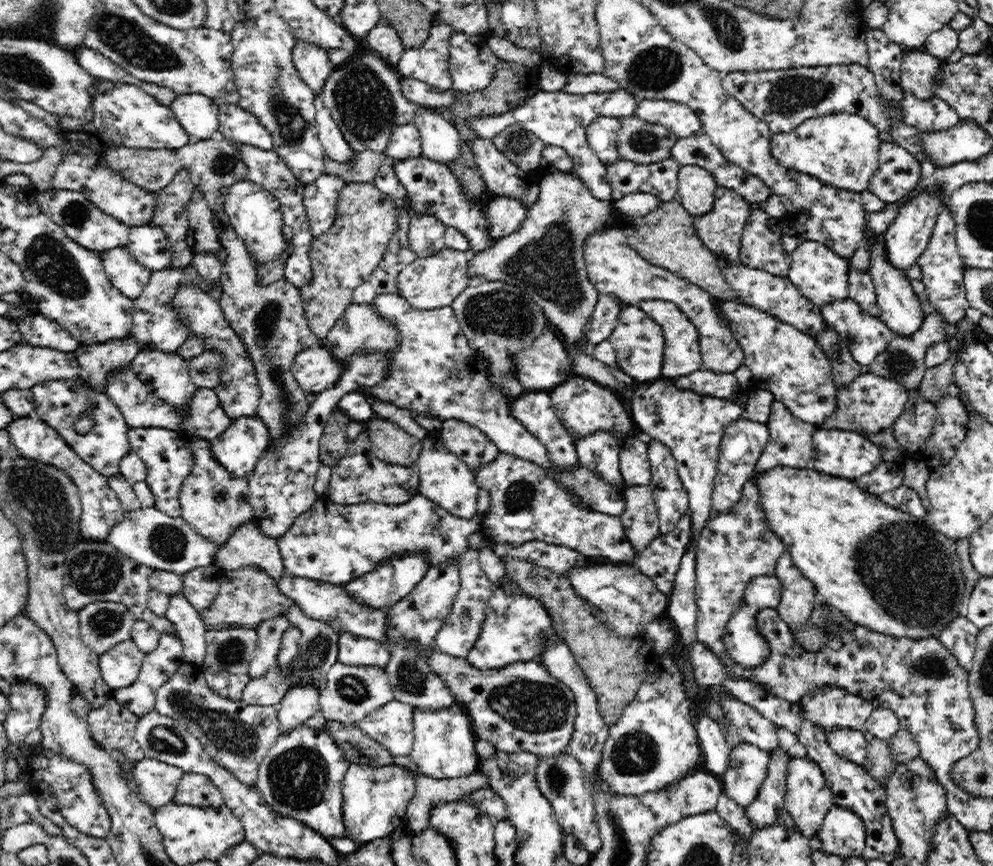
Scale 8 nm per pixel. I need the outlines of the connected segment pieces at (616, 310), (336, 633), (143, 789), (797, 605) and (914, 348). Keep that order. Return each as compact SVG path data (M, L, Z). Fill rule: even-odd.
M600 294L597 310L592 314L592 322L588 324L584 336L590 345L594 346L600 341L610 338L615 329L618 314L623 310L624 304L618 297L610 294Z
M297 604L290 608L288 619L291 626L296 625L302 632L302 642L299 645L298 653L285 667L282 667L280 663L275 663L263 676L250 679L241 692L241 700L246 704L276 706L285 698L288 690L292 690L296 686L309 684L309 686L315 686L318 691L322 691L328 683L327 672L334 663L338 662L338 652L341 651L340 629L334 629L326 621L307 617Z
M149 758L142 759L132 770L138 794L154 810L173 802L183 774L181 768Z
M785 551L778 559L775 575L782 586L781 602L778 612L792 625L797 640L809 652L822 650L826 639L819 630L811 628L807 618L810 617L814 604L819 599L814 584L807 580L794 565L792 557Z
M934 311L932 315L925 315L922 326L918 328L912 336L896 336L890 340L888 348L881 352L874 358L874 362L870 362L868 366L864 368L870 373L890 378L890 380L900 382L900 384L906 387L906 390L917 391L922 384L924 371L927 369L925 365L926 351L930 346L938 342L943 341L943 336L948 332L952 331L955 325L948 323L942 314L938 311Z

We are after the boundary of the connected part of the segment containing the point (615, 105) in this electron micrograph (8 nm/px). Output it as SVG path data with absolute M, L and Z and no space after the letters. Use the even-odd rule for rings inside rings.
M622 88L603 94L568 94L563 90L555 92L546 92L545 90L545 92L536 92L533 96L526 98L519 107L505 112L504 115L468 120L468 123L470 123L470 127L474 127L480 133L480 138L490 140L494 139L499 132L504 131L506 127L517 124L524 130L532 132L546 145L562 148L574 162L576 176L588 187L590 193L598 200L609 201L611 186L606 178L607 167L598 159L588 144L587 128L599 116L614 116L621 119L636 114L639 102L634 94L630 94Z

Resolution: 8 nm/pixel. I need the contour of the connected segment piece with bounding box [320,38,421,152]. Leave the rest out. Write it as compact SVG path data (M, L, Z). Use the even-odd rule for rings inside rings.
M361 38L360 42L362 52L351 56L341 67L334 69L324 82L320 98L339 125L342 136L345 136L356 152L385 152L394 128L412 123L421 106L409 102L402 93L402 76L395 71L395 66L380 60L367 47L365 38Z

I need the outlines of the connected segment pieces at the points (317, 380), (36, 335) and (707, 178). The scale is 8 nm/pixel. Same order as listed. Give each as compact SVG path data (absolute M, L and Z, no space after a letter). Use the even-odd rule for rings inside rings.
M326 346L307 348L298 353L291 368L296 382L310 393L334 388L342 365Z
M26 314L18 324L24 342L28 345L74 353L79 342L63 326L54 320L37 314Z
M684 165L677 177L677 195L692 215L706 215L713 210L719 185L713 174L700 165Z

